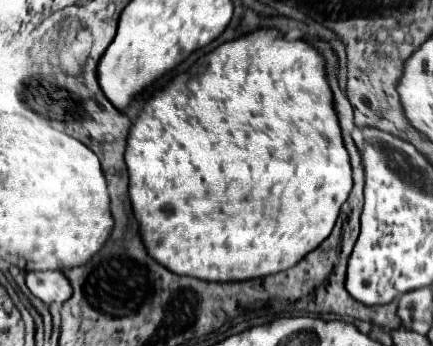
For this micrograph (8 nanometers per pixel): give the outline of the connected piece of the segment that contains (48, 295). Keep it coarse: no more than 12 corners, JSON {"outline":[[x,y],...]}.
{"outline":[[29,272],[27,286],[45,304],[73,294],[63,272]]}

